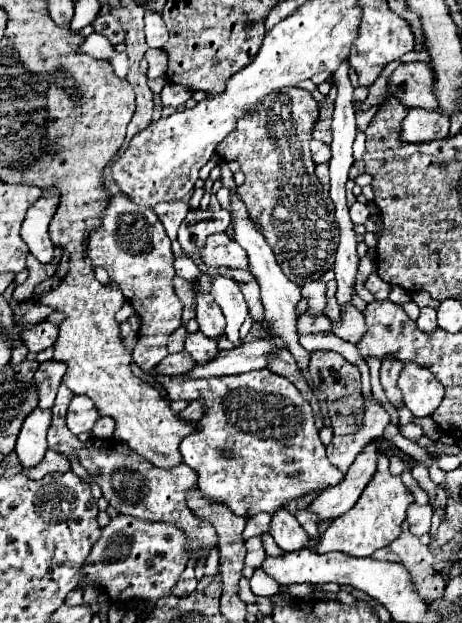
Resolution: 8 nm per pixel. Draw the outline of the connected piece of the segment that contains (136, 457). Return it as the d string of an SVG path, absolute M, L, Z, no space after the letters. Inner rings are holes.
M61 385L55 399L55 407L53 407L53 423L47 435L49 447L67 457L75 455L81 461L81 465L89 471L91 479L101 487L103 497L109 501L109 505L115 507L119 513L133 515L145 521L161 519L165 523L173 523L179 529L183 529L185 535L189 537L189 557L197 555L201 559L203 555L209 555L211 545L217 543L217 533L209 525L209 521L195 517L185 501L187 491L197 487L197 473L193 473L193 469L187 467L185 463L181 463L179 469L157 469L153 463L149 463L147 459L143 459L139 453L135 453L133 449L129 449L125 443L117 439L109 439L109 441L89 439L85 443L79 441L77 435L71 435L65 425L65 413L67 413L67 405L71 397L73 393L69 393L69 387ZM199 543L205 543L205 545L199 547Z

